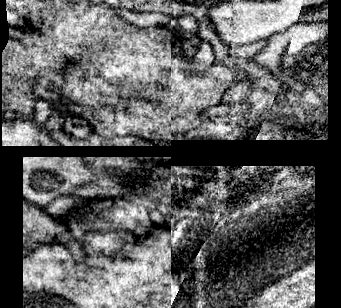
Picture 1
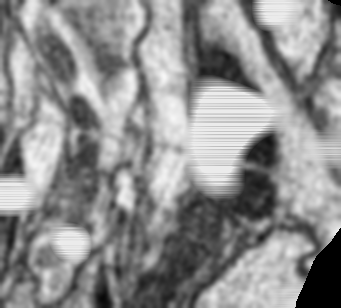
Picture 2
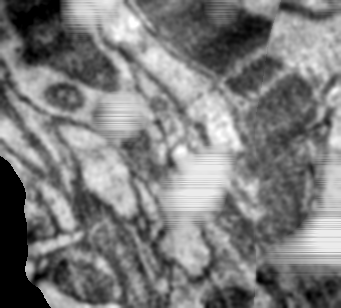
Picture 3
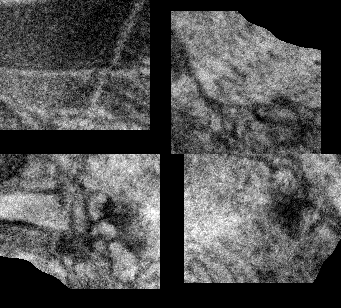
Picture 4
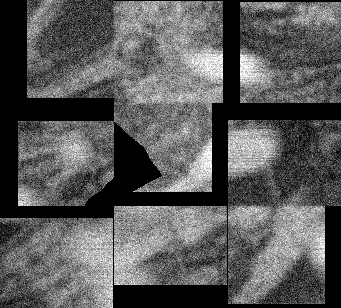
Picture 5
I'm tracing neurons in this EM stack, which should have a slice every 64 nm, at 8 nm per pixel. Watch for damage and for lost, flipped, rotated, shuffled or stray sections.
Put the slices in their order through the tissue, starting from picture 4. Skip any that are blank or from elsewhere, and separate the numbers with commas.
4, 1, 5, 3, 2

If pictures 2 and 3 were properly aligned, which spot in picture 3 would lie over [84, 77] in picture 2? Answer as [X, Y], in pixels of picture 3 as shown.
[89, 91]

